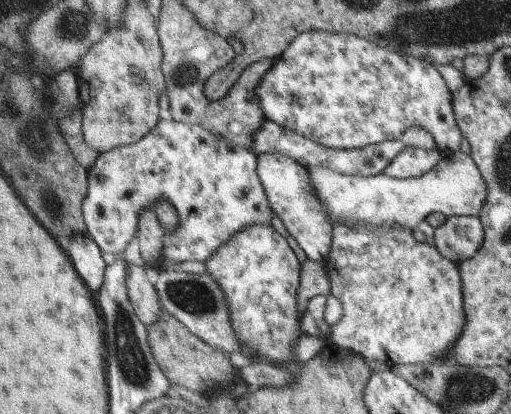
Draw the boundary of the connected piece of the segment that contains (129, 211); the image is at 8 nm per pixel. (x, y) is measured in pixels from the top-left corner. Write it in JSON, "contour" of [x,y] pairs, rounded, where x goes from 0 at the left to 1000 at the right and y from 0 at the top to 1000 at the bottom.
{"contour":[[[339,283],[313,292],[311,304],[295,316],[276,343],[229,355],[196,374],[192,394],[178,411],[178,469],[170,476],[170,488],[164,493],[174,560],[202,606],[225,611],[231,621],[239,618],[245,614],[243,609],[249,604],[249,594],[256,589],[256,580],[260,580],[264,570],[268,572],[278,512],[286,510],[286,502],[295,498],[295,493],[305,498],[315,490],[319,478],[331,481],[335,490],[342,493],[344,505],[352,512],[352,527],[358,527],[356,541],[362,541],[362,546],[370,546],[370,536],[378,536],[378,527],[382,527],[382,546],[413,551],[413,580],[421,585],[421,575],[425,575],[425,580],[429,580],[429,594],[397,599],[397,609],[409,609],[409,614],[413,614],[413,604],[427,604],[432,597],[440,597],[442,589],[479,548],[489,548],[497,541],[530,541],[530,502],[526,502],[519,457],[503,420],[503,377],[491,372],[491,365],[477,353],[454,345],[448,336],[429,331],[427,324],[415,321],[397,302],[356,297]]]}

